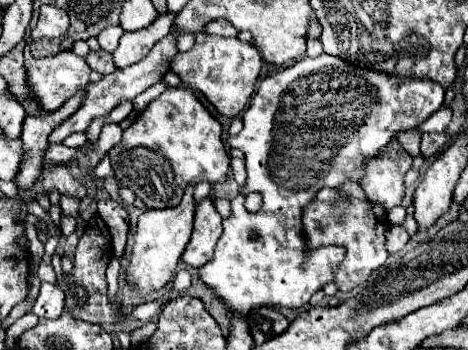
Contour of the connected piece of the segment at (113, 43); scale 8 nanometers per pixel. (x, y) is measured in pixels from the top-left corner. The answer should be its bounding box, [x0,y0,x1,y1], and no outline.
[97,26,123,52]

